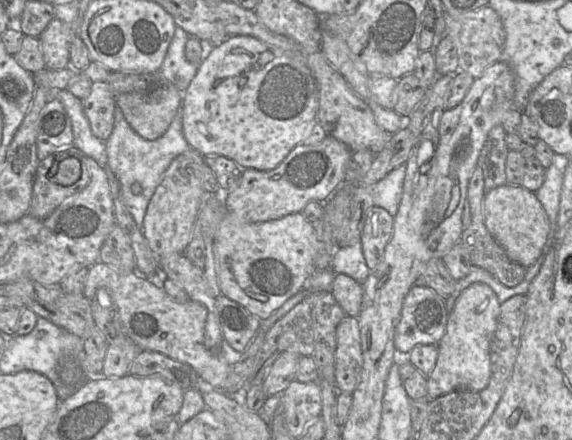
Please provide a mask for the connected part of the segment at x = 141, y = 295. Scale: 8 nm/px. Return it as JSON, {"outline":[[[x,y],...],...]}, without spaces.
{"outline":[[[97,262],[89,267],[83,294],[87,300],[91,300],[100,287],[108,289],[116,304],[123,333],[141,350],[158,352],[189,364],[201,380],[220,389],[227,377],[229,361],[224,352],[212,353],[204,345],[207,310],[202,304],[192,300],[176,302],[165,293],[159,281],[147,279],[136,270],[120,272],[107,264]]]}

